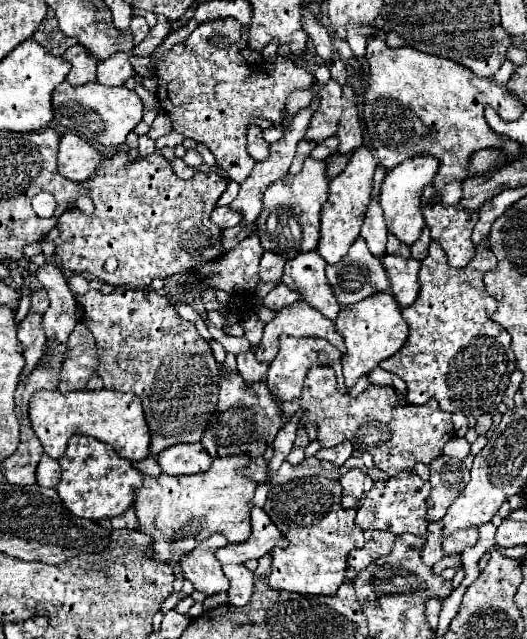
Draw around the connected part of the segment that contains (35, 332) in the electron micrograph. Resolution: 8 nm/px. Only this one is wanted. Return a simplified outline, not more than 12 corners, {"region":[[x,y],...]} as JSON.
{"region":[[30,311],[20,323],[18,339],[26,347],[26,379],[46,347],[42,315]]}

